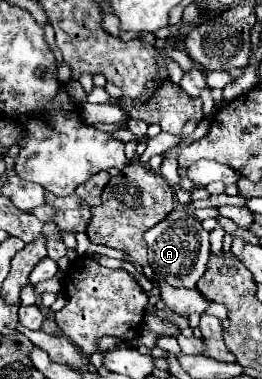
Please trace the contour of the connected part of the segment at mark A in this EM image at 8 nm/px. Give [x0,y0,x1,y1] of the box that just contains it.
[145,208,209,288]

